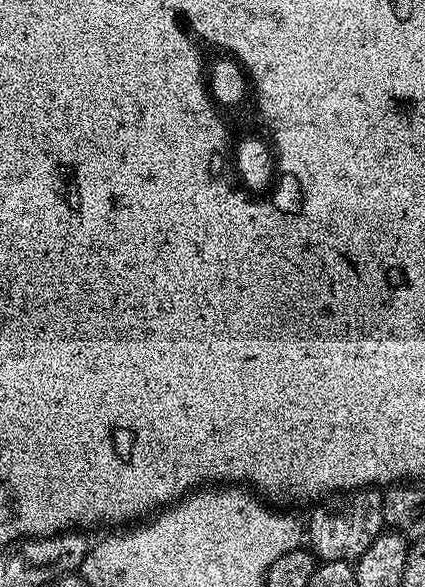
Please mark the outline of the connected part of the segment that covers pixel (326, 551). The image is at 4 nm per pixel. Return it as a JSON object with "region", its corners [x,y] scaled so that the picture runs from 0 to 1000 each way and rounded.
{"region":[[[842,833],[809,840],[784,840],[758,848],[722,884],[722,925],[739,947],[755,959],[835,956],[864,942],[864,928],[882,915],[901,910],[906,882],[901,881],[899,838],[887,833]]]}

